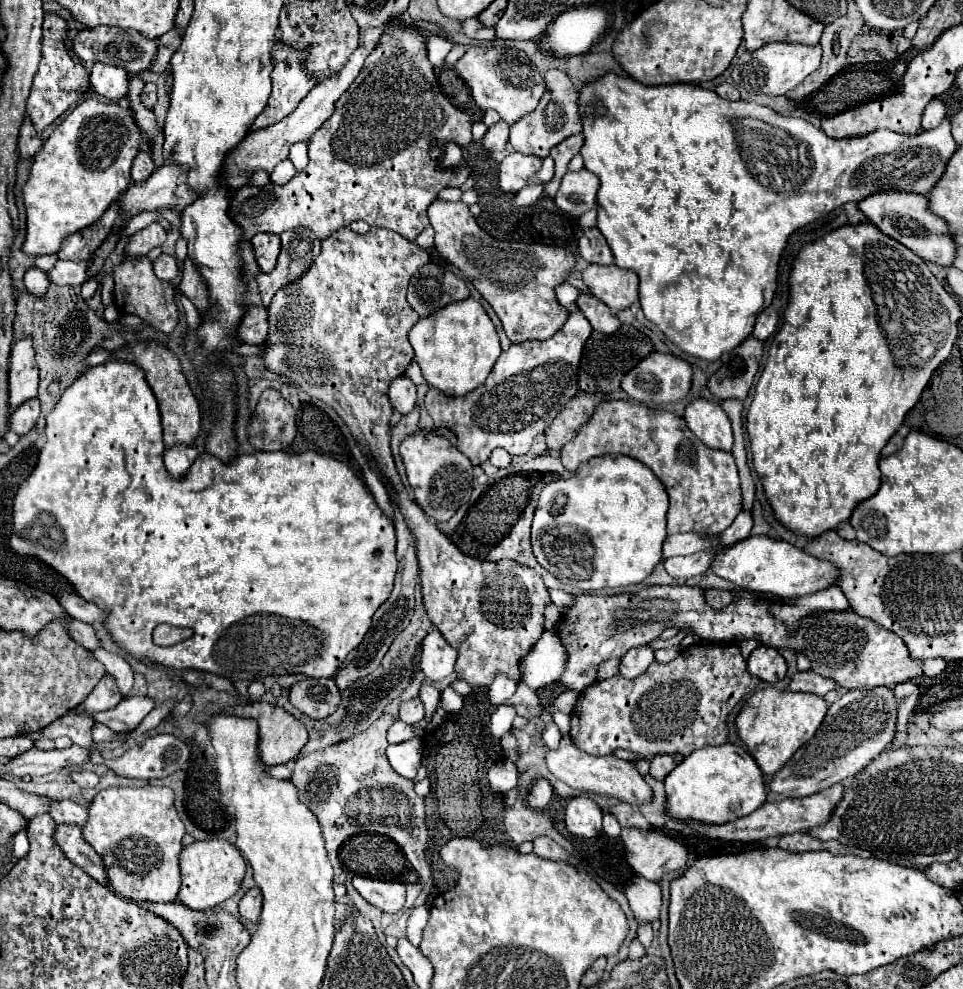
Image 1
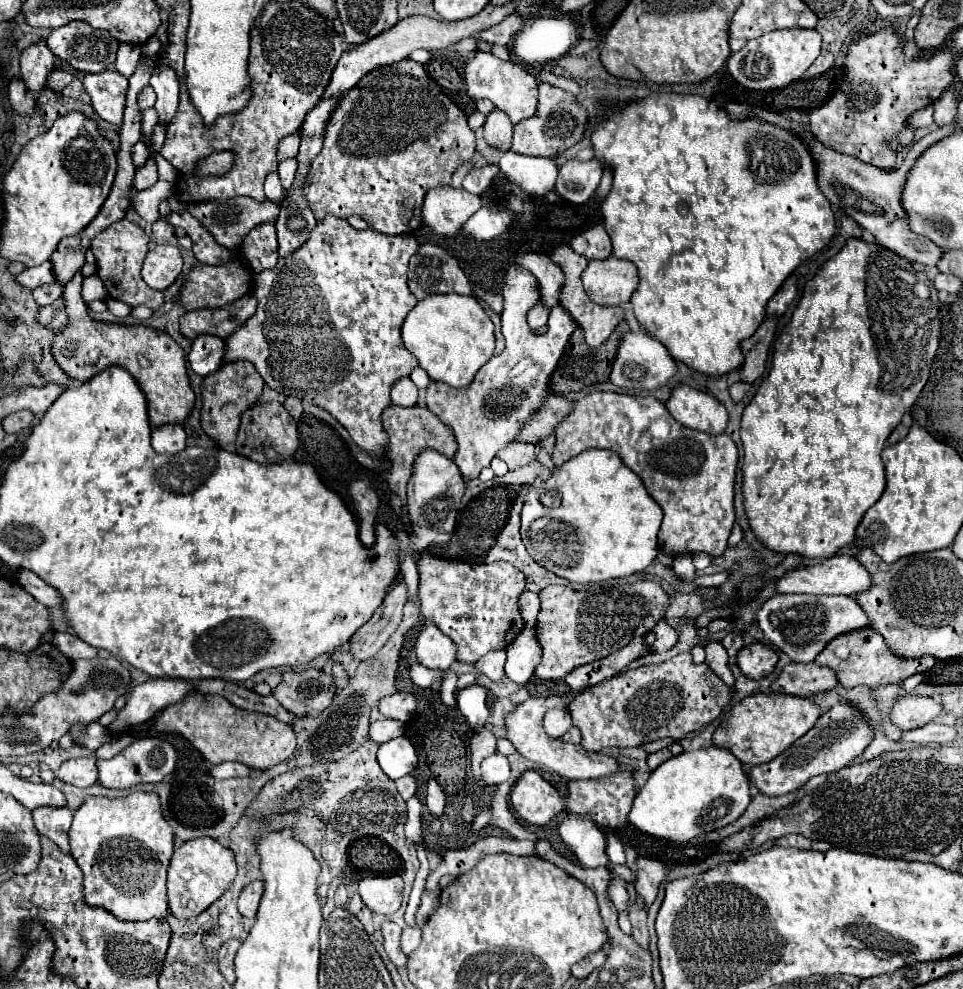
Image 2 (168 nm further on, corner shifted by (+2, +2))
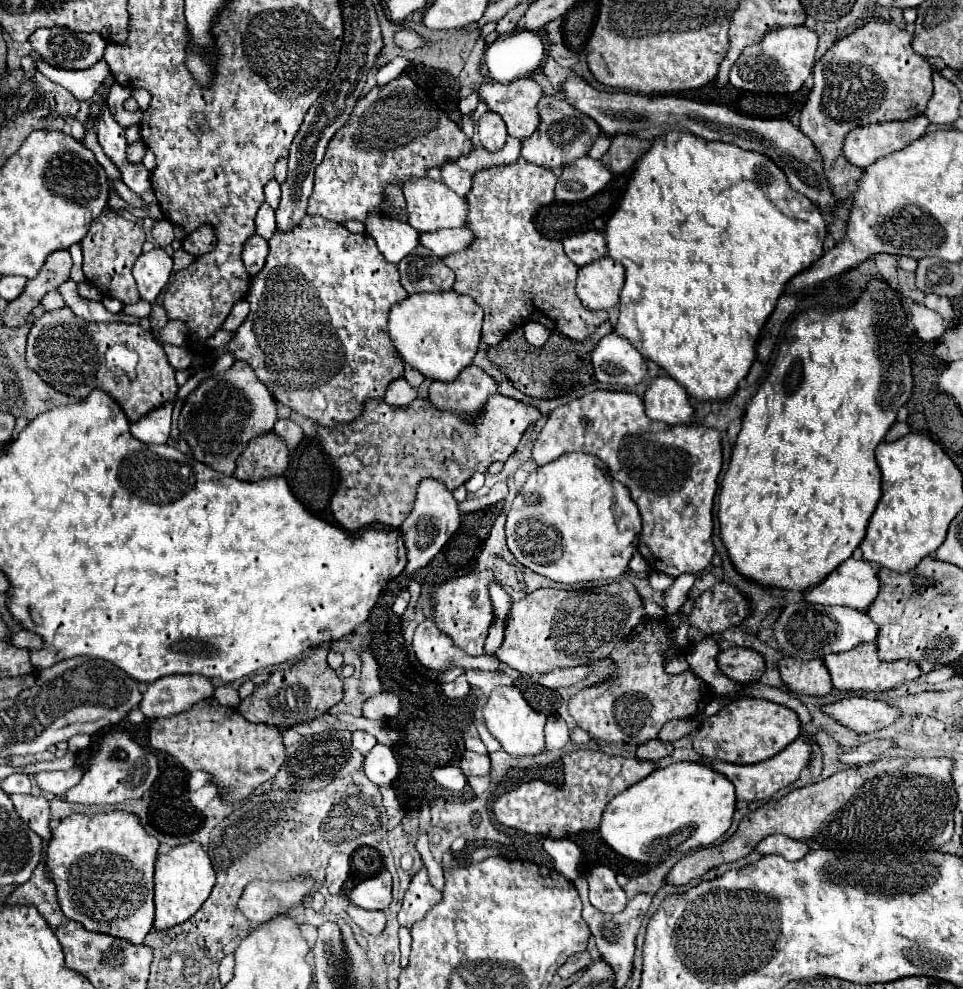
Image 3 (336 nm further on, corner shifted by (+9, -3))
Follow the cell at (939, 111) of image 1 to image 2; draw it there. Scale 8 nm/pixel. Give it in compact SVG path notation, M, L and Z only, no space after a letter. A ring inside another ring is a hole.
M927 105L925 109L919 109L909 117L909 125L915 129L925 129L933 125L933 105Z

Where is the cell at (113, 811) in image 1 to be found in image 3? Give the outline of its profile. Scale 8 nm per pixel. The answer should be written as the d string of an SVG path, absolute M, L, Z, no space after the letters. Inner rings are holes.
M106 812L96 816L72 814L64 818L46 848L46 872L56 884L58 904L68 920L82 924L90 932L110 934L114 938L142 944L146 934L152 930L154 920L154 862L158 854L158 840L146 834L134 814L128 812Z

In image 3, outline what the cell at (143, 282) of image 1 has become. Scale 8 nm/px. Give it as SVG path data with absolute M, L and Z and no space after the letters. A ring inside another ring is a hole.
M104 210L90 226L86 238L80 242L82 246L82 254L84 254L84 262L82 262L82 270L88 282L92 282L102 294L112 296L124 304L134 304L140 300L134 276L132 276L132 266L136 262L136 258L142 254L142 224L130 222L126 218L122 218L118 212L114 210Z

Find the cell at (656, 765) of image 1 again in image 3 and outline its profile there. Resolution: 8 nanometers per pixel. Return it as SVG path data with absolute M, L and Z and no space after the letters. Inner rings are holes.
M650 740L650 742L644 742L644 744L640 744L638 746L638 750L636 750L636 758L640 758L640 760L654 760L654 762L658 762L658 760L662 760L662 758L666 758L666 756L670 756L672 754L672 744L670 742L662 742L662 740Z

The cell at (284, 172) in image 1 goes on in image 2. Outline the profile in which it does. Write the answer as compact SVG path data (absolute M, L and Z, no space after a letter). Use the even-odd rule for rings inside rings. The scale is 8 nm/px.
M271 171L265 177L265 197L271 201L281 201L281 197L283 197L283 185L281 185L277 171Z

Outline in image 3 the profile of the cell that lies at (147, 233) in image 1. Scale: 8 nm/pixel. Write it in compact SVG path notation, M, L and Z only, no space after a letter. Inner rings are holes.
M158 220L152 228L152 236L154 236L154 244L156 246L168 246L174 240L174 226L168 220Z

